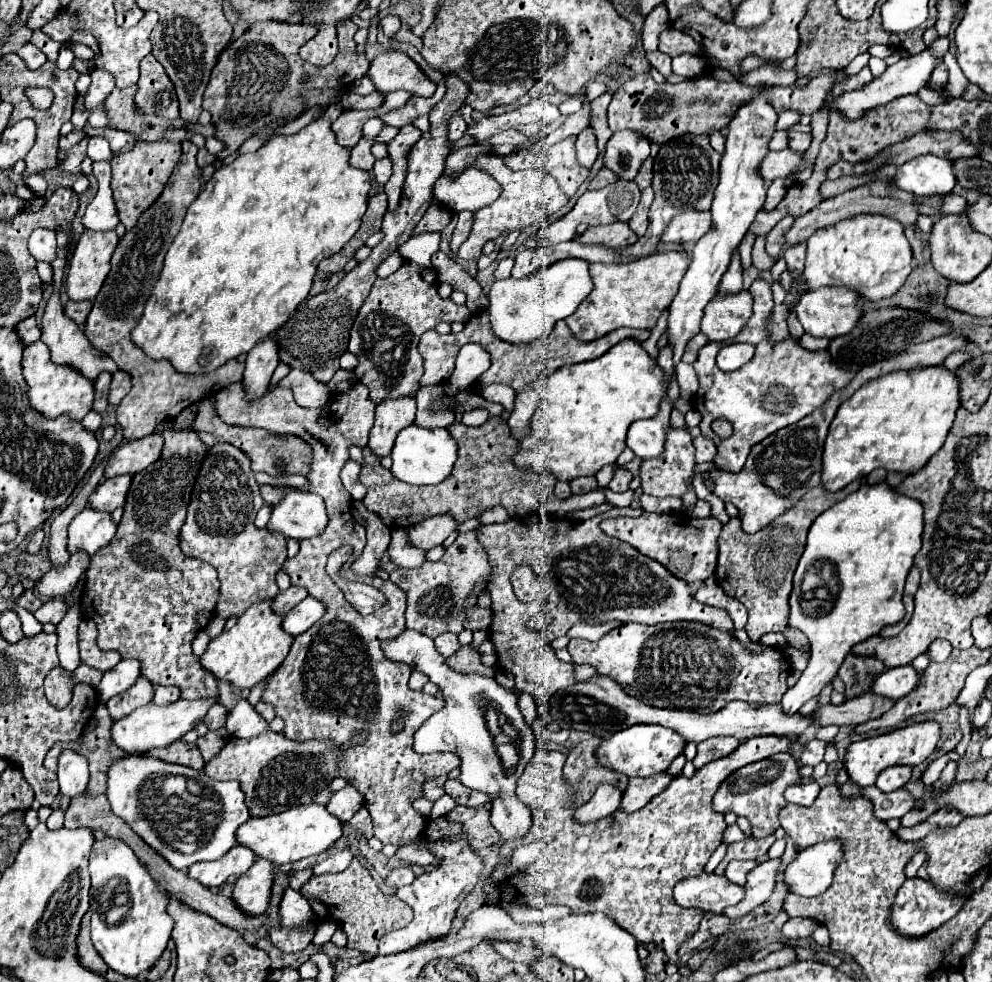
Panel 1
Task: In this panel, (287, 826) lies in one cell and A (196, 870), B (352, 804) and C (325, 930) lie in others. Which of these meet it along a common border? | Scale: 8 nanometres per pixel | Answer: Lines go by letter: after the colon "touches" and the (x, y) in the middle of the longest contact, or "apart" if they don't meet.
A: touches (247, 847)
B: touches (333, 815)
C: apart

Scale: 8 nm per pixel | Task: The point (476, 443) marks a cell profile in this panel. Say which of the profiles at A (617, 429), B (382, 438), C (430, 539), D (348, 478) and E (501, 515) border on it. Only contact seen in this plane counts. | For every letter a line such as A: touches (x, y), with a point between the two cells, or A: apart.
A: touches (530, 467)
B: touches (373, 451)
C: touches (436, 515)
D: touches (362, 483)
E: touches (496, 506)

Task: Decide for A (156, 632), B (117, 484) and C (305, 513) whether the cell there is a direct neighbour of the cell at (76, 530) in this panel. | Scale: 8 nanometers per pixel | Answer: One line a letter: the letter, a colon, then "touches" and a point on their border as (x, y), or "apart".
A: touches (108, 542)
B: touches (98, 509)
C: apart

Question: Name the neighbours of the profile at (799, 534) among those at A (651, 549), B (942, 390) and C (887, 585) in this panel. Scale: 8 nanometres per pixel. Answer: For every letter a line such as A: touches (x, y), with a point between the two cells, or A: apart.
A: touches (717, 548)
B: touches (837, 489)
C: touches (797, 563)

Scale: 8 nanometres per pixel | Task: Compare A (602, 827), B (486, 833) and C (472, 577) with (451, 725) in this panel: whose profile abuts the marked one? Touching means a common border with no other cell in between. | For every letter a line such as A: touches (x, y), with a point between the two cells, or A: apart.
A: touches (522, 801)
B: touches (493, 825)
C: touches (420, 632)

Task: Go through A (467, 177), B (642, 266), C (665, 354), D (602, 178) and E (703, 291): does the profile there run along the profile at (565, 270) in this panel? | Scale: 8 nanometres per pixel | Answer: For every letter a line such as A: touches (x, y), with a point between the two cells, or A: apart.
A: apart
B: touches (587, 295)
C: apart
D: apart
E: apart

